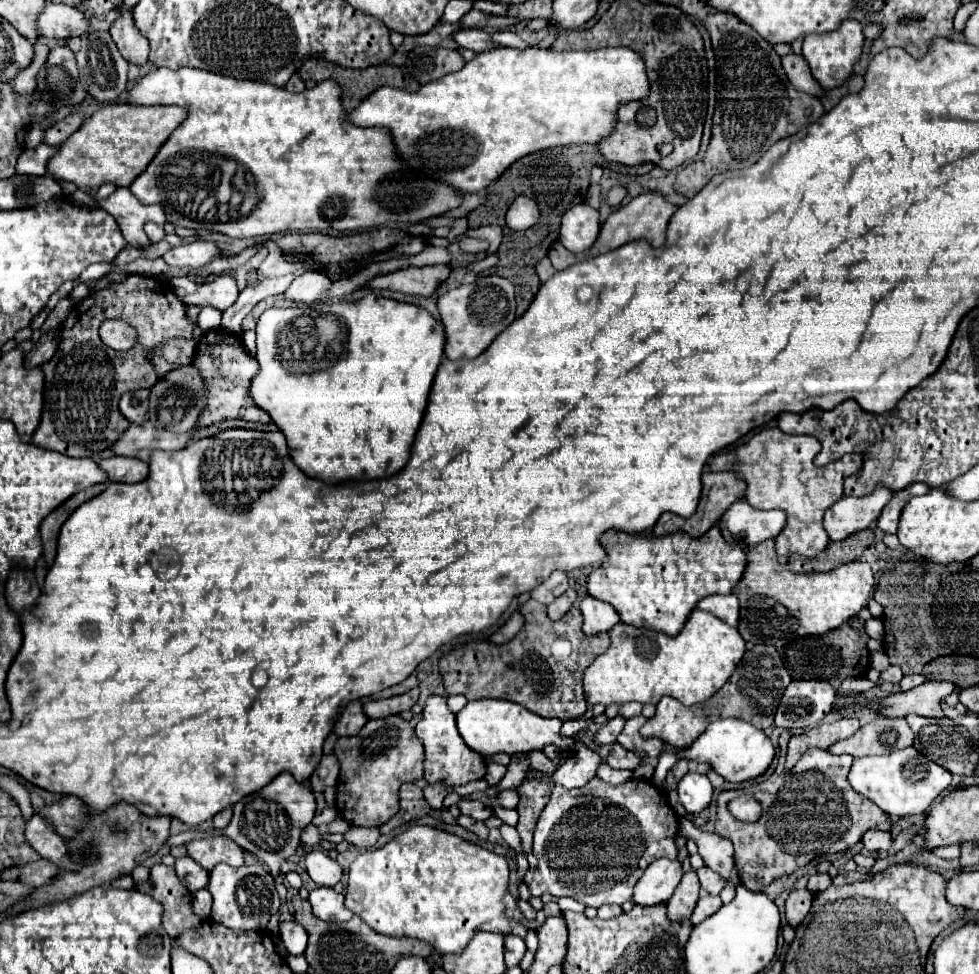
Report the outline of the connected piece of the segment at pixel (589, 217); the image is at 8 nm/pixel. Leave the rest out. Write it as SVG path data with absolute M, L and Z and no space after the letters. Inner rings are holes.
M576 204L562 216L560 242L574 254L590 250L600 234L598 210L588 204Z

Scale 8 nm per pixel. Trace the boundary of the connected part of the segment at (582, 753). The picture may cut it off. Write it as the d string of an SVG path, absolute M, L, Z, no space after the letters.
M576 744L574 752L566 758L566 762L558 766L554 774L544 773L544 776L548 782L556 782L566 788L580 788L590 778L596 776L596 770L600 764L604 764L604 758L598 752L590 750L584 744Z

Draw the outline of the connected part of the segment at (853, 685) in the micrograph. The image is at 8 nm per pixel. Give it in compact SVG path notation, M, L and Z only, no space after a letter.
M864 677L847 678L842 682L840 688L837 690L837 694L851 694L851 693L863 693L869 689L876 687L875 683L872 683L869 679Z

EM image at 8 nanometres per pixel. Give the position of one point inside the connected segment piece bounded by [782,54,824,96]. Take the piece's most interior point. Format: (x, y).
(796, 68)

